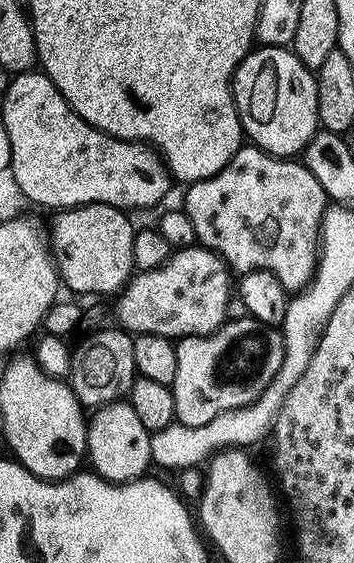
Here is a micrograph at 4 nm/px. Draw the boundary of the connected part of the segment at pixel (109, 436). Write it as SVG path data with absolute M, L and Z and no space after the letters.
M130 403L106 404L90 417L87 425L87 456L90 467L103 479L112 482L138 480L147 467L152 467L150 442L152 433L147 431Z

